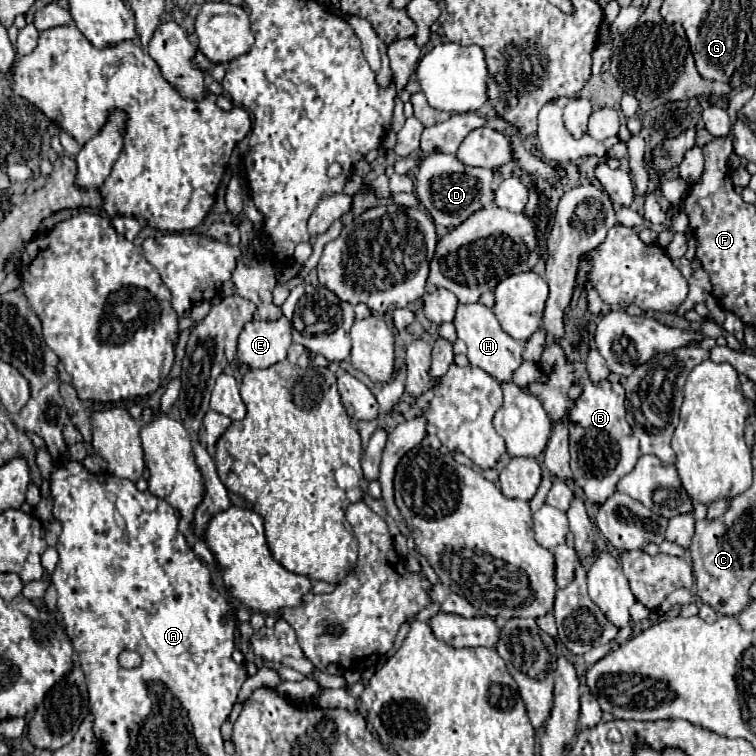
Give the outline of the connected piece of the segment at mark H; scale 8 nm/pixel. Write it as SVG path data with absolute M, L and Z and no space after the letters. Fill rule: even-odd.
M458 304L456 308L456 316L454 316L454 326L456 326L456 334L460 340L466 342L468 346L468 360L472 366L482 368L484 372L488 372L490 376L494 376L498 382L510 382L512 380L512 372L520 366L522 362L522 350L524 344L514 340L512 336L508 336L498 318L494 316L494 312L480 304Z

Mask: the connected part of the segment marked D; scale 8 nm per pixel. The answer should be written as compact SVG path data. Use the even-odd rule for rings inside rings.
M430 154L424 156L418 166L416 196L420 204L430 212L436 224L444 228L454 228L462 224L474 210L480 210L494 200L494 192L490 184L492 184L492 170L470 168L458 162L454 154Z

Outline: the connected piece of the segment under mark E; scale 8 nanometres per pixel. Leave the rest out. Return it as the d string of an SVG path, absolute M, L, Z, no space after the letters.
M282 316L278 322L248 322L244 324L238 336L238 362L246 364L248 368L266 368L274 362L286 358L286 350L292 344L292 330L290 322Z

